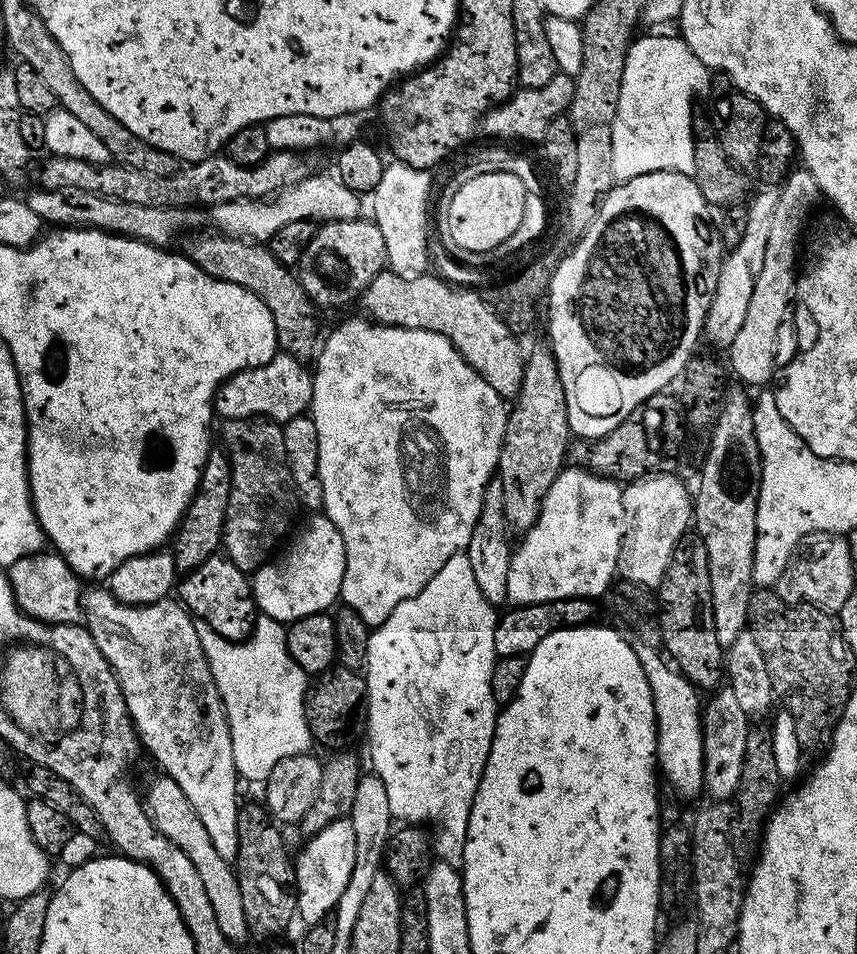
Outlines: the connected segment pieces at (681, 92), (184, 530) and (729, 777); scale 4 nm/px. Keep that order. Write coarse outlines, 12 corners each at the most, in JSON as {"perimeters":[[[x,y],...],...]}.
{"perimeters":[[[679,35],[628,47],[612,174],[696,170],[710,70]],[[209,451],[170,551],[193,572],[224,542],[230,462]],[[718,688],[701,715],[703,787],[735,797],[750,720]]]}

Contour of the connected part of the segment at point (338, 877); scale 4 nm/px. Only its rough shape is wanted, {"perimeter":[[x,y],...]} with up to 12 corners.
{"perimeter":[[330,822],[294,856],[296,912],[329,919],[354,870],[354,826]]}

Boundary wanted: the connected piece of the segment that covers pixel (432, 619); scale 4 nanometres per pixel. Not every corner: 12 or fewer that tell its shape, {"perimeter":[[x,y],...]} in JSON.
{"perimeter":[[448,559],[369,631],[371,771],[464,866],[497,609]]}

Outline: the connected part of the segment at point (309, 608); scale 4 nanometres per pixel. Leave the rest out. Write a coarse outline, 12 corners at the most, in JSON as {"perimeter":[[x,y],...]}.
{"perimeter":[[317,514],[250,576],[281,622],[340,600],[346,546]]}

